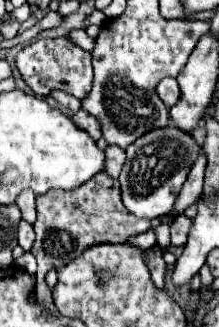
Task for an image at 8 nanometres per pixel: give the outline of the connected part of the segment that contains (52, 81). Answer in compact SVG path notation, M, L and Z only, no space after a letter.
M55 38L55 40L37 40L29 46L25 46L17 54L17 70L21 72L25 84L37 94L37 96L49 96L53 90L63 90L79 100L83 100L91 90L93 80L93 68L91 68L91 54L81 50L79 46L71 44L69 38Z

